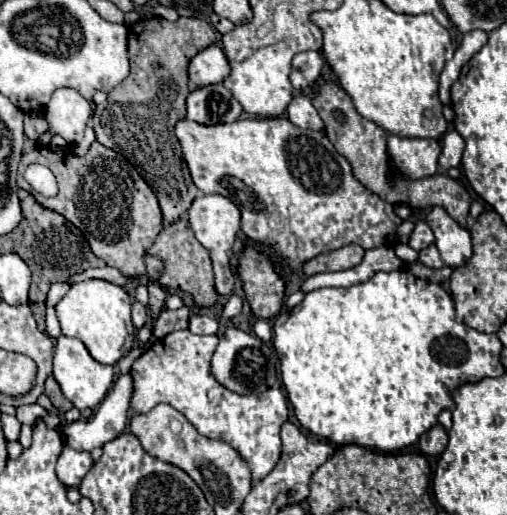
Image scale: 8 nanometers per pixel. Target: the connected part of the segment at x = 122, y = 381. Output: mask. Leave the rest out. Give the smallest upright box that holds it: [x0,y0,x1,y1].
[62,374,132,452]

